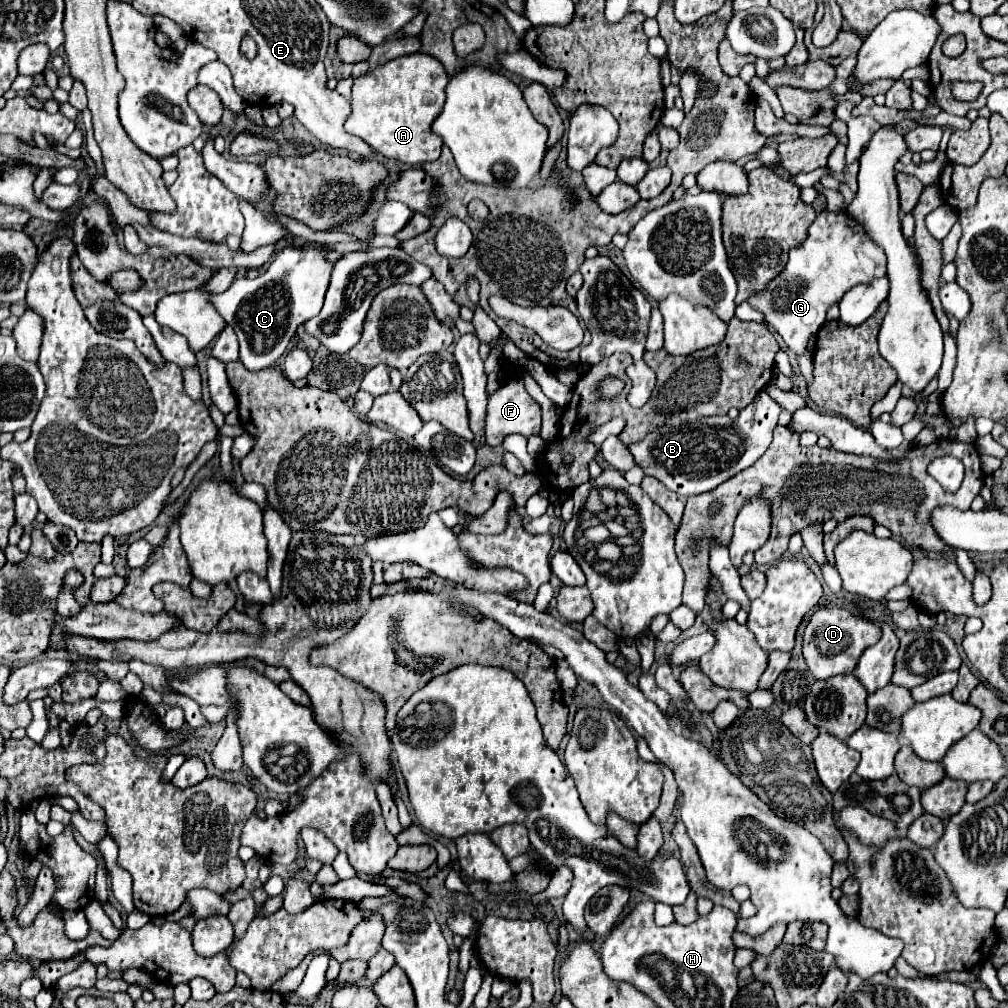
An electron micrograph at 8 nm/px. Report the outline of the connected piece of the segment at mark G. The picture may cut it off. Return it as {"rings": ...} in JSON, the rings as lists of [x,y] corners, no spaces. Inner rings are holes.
{"rings":[[[818,213],[810,225],[804,245],[790,251],[786,269],[770,283],[764,295],[748,299],[766,317],[784,343],[794,353],[804,353],[808,339],[826,323],[826,311],[838,303],[846,291],[854,285],[870,283],[876,277],[886,275],[886,255],[848,213]]]}

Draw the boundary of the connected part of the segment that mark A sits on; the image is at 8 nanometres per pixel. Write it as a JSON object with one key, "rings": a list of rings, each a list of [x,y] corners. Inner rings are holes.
{"rings":[[[422,51],[378,65],[374,71],[354,77],[352,101],[350,101],[352,113],[346,119],[346,131],[364,139],[376,153],[388,159],[398,159],[400,163],[408,163],[408,165],[424,165],[428,161],[436,161],[440,157],[442,139],[432,133],[430,125],[432,125],[432,119],[436,119],[436,115],[440,113],[440,107],[444,105],[446,85],[448,85],[448,73],[444,65],[432,55]]]}

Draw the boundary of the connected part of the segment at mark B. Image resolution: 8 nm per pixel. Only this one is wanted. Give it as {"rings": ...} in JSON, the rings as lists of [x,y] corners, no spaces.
{"rings":[[[760,391],[760,395],[756,395],[756,399],[744,407],[736,419],[730,419],[728,415],[712,415],[698,417],[696,421],[688,421],[678,427],[662,425],[638,443],[630,445],[630,449],[644,475],[658,479],[660,471],[660,483],[666,489],[706,493],[736,473],[748,469],[764,455],[772,441],[778,415],[778,403],[774,403],[766,391]]]}

